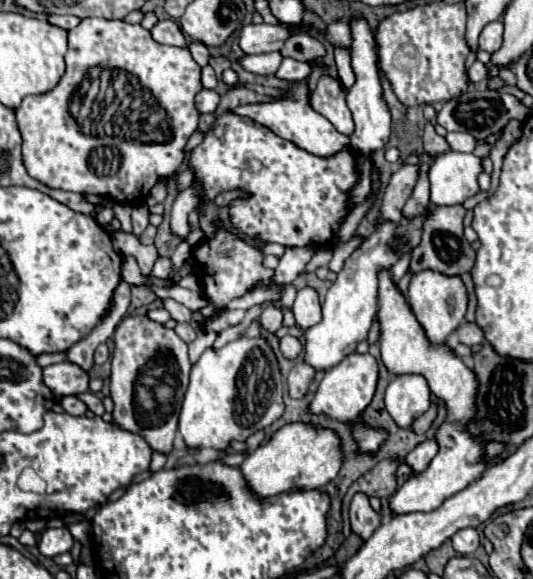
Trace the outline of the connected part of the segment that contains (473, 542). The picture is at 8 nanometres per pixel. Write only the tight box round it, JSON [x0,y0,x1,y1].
[451,528,479,556]

